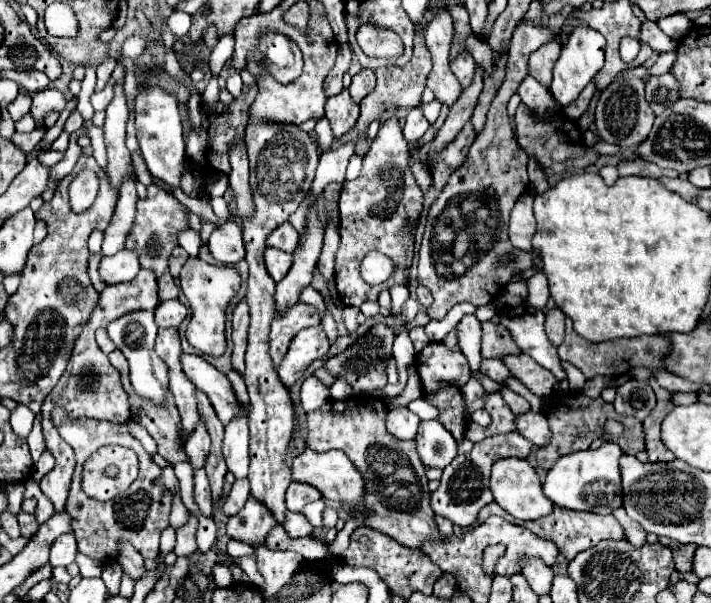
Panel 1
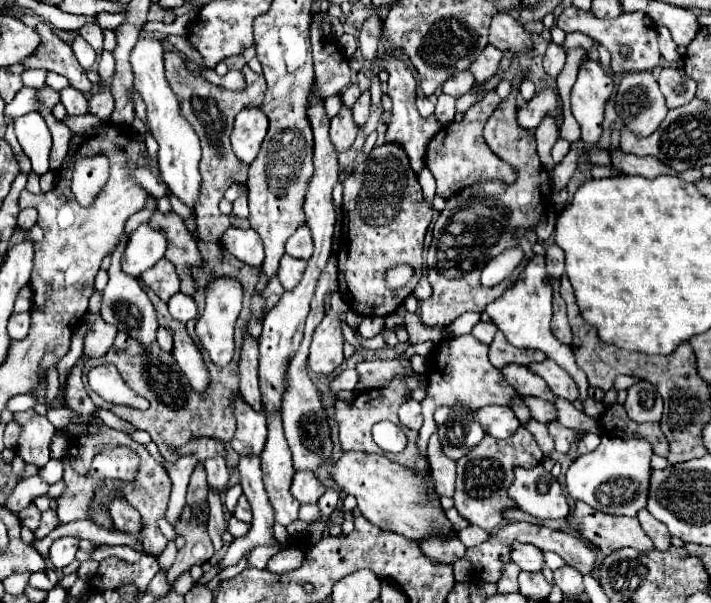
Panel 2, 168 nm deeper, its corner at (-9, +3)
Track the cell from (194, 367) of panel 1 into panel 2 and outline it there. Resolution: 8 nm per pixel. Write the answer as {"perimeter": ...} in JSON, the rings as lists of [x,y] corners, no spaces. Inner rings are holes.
{"perimeter":[[[236,397],[236,433],[230,441],[238,455],[258,457],[266,443],[266,417],[250,409],[242,397]]]}

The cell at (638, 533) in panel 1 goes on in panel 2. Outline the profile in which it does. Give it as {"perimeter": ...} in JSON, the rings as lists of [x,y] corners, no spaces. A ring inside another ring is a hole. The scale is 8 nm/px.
{"perimeter":[[[642,509],[638,513],[638,521],[642,523],[642,529],[646,531],[646,535],[650,535],[650,539],[654,541],[654,547],[658,551],[666,551],[670,547],[670,533],[668,533],[668,527],[662,525],[660,521],[656,521],[650,513],[646,513],[646,509]]]}

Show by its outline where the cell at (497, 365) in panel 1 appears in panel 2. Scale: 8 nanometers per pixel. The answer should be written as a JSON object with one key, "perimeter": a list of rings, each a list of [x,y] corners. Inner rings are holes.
{"perimeter":[[[510,365],[510,369],[502,369],[502,375],[506,377],[506,381],[510,381],[510,385],[514,385],[514,389],[518,389],[522,397],[540,397],[550,403],[556,401],[556,395],[550,391],[550,387],[528,367]]]}

